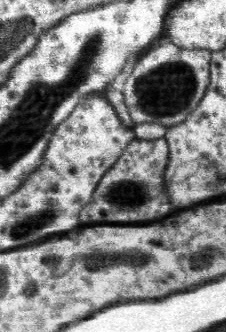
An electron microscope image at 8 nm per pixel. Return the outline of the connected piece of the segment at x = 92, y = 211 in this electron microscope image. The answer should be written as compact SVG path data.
M164 137L130 141L117 162L100 179L93 199L80 211L80 222L144 222L168 214L172 210L165 190L168 159L169 146Z

